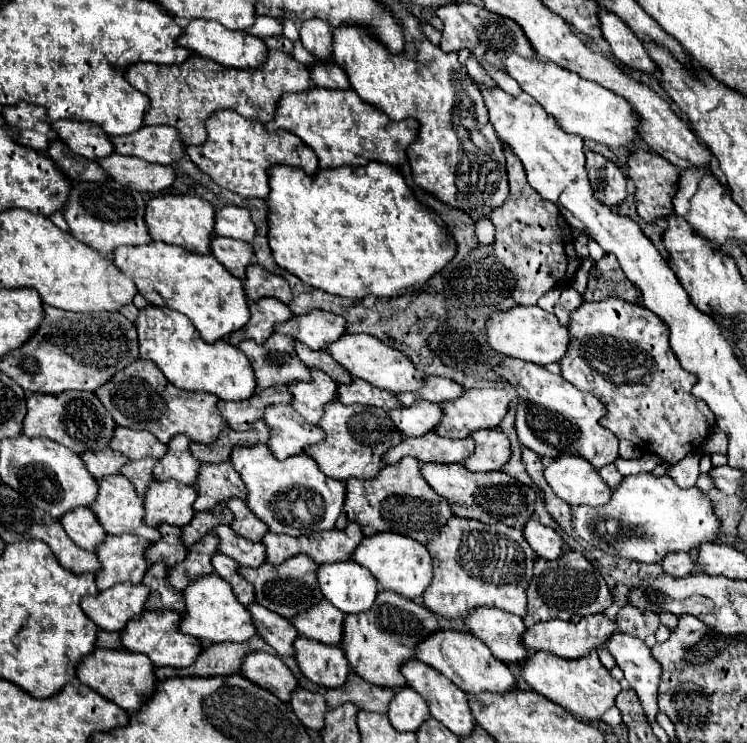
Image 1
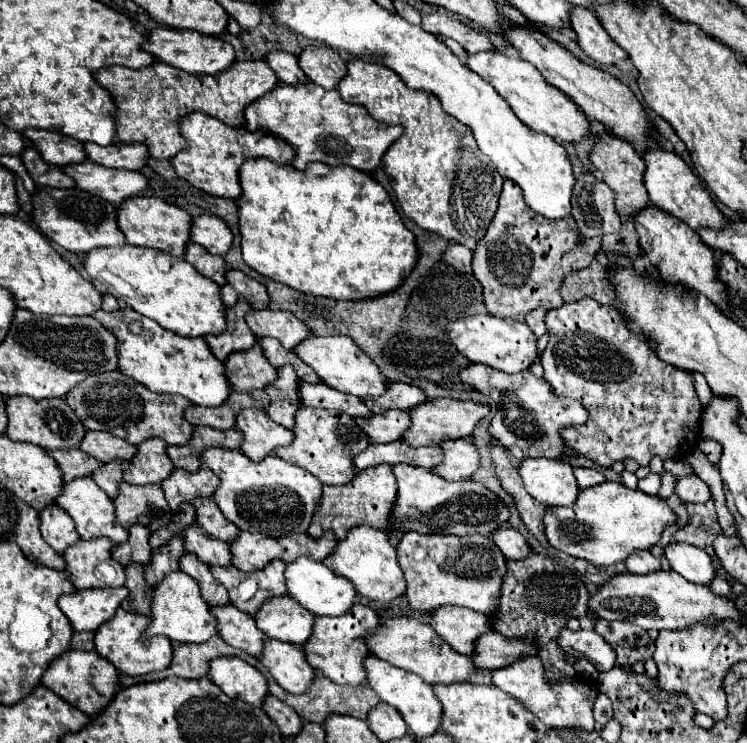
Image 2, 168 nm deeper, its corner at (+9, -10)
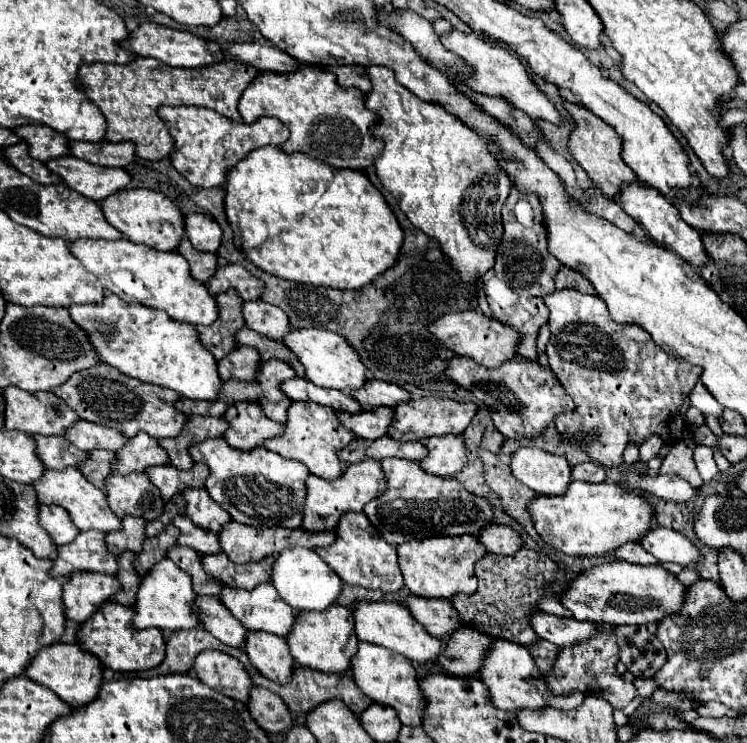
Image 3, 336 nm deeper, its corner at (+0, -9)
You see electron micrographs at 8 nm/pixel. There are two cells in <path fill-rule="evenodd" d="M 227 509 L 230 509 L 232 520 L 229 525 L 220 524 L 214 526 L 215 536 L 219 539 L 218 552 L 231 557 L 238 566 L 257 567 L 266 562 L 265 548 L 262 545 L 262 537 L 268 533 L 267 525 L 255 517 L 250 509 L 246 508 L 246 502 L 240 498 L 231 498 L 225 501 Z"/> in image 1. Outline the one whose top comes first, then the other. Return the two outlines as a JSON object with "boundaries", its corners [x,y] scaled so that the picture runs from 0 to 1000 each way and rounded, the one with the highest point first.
{"boundaries":[[[[309,670],[301,674],[304,685],[308,685],[311,700],[308,711],[335,728],[351,729],[351,723],[359,717],[357,707],[341,696],[335,685],[329,684],[329,676],[321,670]]],[[[303,705],[286,708],[286,716],[293,725],[292,743],[309,750],[319,762],[344,763],[356,756],[355,738],[349,729],[317,720]]]]}

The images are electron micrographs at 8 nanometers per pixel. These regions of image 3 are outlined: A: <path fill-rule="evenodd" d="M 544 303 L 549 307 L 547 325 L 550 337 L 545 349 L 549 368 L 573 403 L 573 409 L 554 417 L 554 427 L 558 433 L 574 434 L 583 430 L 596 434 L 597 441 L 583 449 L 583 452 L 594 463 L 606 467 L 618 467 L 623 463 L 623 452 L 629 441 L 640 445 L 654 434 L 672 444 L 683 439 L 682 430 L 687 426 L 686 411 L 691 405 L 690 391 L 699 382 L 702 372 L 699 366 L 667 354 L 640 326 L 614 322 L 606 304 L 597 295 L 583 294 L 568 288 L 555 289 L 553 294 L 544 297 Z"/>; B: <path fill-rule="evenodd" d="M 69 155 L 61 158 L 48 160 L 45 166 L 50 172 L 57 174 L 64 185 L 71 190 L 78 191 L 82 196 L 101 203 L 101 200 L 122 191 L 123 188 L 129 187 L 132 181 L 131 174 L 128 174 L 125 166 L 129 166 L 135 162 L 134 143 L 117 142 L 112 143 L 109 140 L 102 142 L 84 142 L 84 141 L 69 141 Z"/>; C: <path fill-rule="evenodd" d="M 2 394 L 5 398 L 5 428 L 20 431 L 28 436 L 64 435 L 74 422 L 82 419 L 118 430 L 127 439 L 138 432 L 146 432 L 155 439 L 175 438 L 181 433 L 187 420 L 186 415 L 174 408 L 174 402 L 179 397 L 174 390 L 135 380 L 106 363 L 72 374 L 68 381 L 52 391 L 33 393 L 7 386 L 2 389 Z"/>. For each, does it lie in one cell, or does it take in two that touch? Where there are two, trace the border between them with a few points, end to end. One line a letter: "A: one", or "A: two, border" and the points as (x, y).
A: one
B: two, border (69, 155), (74, 155), (82, 160), (98, 165), (121, 167), (124, 169)
C: two, border (50, 391), (59, 397), (79, 418)

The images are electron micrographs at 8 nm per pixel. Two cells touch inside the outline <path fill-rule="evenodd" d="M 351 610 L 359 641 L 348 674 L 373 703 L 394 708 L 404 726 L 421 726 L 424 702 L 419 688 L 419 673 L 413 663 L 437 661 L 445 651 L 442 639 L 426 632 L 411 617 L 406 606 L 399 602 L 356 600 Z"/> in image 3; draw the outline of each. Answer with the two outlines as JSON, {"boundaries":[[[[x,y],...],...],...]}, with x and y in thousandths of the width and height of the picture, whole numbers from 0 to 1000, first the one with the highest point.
{"boundaries":[[[[477,808],[470,817],[474,845],[481,863],[497,864],[501,868],[514,869],[538,884],[546,886],[552,892],[569,894],[585,890],[590,879],[596,876],[592,860],[576,855],[574,851],[550,830],[549,822],[534,810],[509,808],[495,810],[493,808]]],[[[479,863],[466,907],[499,946],[527,953],[541,977],[557,978],[565,974],[568,945],[561,926],[561,906],[554,899],[552,890],[538,884],[538,880],[530,880],[497,864]]]]}

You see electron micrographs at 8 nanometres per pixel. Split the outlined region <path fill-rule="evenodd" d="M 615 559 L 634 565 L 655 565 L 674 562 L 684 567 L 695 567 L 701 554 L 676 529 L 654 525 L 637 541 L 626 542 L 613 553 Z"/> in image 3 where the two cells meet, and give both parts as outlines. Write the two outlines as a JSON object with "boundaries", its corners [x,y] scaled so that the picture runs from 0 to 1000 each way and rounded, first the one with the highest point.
{"boundaries":[[[[876,707],[853,728],[885,759],[902,756],[916,763],[929,764],[938,754],[932,734],[901,711]]],[[[854,728],[833,732],[830,738],[822,742],[821,747],[826,754],[834,754],[849,760],[877,760],[881,758],[881,752],[869,742],[862,740],[862,736]]]]}

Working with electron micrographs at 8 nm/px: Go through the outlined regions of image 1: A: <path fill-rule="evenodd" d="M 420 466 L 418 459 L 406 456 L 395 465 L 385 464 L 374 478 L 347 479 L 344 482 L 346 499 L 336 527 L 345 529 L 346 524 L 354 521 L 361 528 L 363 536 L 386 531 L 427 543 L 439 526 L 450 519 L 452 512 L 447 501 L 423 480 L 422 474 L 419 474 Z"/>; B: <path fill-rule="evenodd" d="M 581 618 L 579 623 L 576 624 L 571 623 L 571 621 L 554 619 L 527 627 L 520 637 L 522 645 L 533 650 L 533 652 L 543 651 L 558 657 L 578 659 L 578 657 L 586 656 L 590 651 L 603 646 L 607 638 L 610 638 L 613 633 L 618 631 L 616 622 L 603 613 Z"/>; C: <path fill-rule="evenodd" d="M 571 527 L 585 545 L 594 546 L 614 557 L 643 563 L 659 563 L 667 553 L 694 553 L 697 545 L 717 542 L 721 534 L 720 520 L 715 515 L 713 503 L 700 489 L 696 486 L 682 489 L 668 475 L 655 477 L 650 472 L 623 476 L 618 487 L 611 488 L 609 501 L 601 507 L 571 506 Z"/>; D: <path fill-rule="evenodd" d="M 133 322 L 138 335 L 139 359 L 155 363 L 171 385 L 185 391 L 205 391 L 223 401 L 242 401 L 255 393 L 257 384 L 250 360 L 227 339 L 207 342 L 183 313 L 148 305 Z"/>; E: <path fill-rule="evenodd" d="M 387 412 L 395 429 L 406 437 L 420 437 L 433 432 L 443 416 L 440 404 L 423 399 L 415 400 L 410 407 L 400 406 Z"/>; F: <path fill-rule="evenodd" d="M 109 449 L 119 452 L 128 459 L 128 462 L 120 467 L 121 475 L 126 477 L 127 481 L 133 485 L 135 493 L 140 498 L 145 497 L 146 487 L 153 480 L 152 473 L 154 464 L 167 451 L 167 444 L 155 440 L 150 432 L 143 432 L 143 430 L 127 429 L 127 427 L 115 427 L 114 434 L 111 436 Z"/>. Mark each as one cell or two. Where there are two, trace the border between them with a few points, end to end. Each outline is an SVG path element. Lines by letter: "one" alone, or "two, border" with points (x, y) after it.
A: one
B: one
C: one
D: one
E: one
F: two, border (128, 460), (145, 457), (151, 457), (156, 460)

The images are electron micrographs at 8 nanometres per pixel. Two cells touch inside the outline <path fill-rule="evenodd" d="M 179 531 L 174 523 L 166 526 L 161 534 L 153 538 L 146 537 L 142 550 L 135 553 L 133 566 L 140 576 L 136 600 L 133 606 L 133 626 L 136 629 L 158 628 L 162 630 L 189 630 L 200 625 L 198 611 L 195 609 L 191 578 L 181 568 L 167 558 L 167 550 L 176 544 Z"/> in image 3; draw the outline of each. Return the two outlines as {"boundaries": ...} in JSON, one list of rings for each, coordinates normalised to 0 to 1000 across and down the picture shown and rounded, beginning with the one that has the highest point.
{"boundaries":[[[[228,704],[216,719],[205,724],[195,723],[189,743],[179,746],[178,762],[186,775],[198,771],[207,756],[224,750],[224,740],[236,732],[238,720],[238,711],[233,704]]],[[[217,751],[194,774],[187,775],[182,808],[178,816],[178,843],[182,847],[212,845],[217,848],[253,848],[268,841],[260,814],[261,797],[253,773],[234,762],[228,751]]]]}

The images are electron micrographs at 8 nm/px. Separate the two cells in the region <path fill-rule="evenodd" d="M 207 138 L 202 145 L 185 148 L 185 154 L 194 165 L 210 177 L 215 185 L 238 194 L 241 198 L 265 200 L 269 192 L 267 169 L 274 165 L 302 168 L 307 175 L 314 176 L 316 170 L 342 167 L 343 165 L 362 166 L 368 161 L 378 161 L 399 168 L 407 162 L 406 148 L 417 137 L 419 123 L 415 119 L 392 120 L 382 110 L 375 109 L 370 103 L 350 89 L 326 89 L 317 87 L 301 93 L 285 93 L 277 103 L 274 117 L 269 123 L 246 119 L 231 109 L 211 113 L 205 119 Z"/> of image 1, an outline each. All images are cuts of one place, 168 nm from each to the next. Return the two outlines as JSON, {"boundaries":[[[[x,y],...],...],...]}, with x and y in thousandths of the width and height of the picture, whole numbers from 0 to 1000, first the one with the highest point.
{"boundaries":[[[[424,117],[403,125],[382,125],[371,139],[364,163],[353,167],[363,178],[379,174],[394,179],[410,191],[423,206],[428,227],[458,225],[459,222],[485,223],[493,217],[506,217],[519,223],[534,226],[545,218],[544,199],[558,184],[561,166],[556,160],[525,162],[511,148],[502,147],[495,139],[469,120],[436,120]]],[[[309,147],[282,152],[274,160],[277,186],[270,195],[248,199],[248,207],[260,222],[281,238],[288,249],[319,261],[323,266],[355,269],[360,258],[357,227],[367,222],[404,226],[411,236],[420,237],[426,223],[423,206],[402,184],[379,174],[363,178],[348,163],[329,160]]]]}

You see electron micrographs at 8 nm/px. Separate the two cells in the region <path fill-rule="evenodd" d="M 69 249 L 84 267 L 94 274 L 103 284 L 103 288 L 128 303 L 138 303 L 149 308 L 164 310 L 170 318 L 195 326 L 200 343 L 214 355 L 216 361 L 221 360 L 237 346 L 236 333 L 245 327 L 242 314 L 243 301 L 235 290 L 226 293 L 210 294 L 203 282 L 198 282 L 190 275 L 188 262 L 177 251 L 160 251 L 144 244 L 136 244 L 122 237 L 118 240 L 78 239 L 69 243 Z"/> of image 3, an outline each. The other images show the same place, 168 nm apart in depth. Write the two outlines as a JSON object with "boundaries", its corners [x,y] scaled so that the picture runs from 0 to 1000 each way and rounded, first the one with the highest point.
{"boundaries":[[[[163,319],[158,323],[104,322],[92,335],[112,359],[126,369],[138,388],[171,408],[220,417],[228,428],[257,439],[282,439],[292,428],[286,397],[272,380],[254,370],[252,353],[237,338],[214,338],[193,328],[182,328]]],[[[315,390],[288,396],[286,402],[292,413],[290,431],[282,439],[264,437],[261,443],[270,466],[292,486],[317,466],[315,451],[328,440],[328,429],[324,423],[324,401]]]]}

